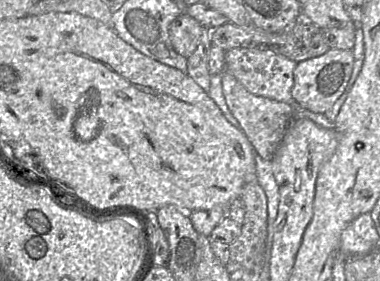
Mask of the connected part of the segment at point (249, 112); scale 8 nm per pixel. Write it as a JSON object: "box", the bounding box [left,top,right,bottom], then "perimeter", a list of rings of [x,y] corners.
{"box":[221,70,296,161],"perimeter":[[[224,70],[221,74],[223,94],[227,107],[235,120],[235,126],[247,137],[256,157],[271,161],[290,123],[296,118],[296,105],[251,94],[231,73]]]}

